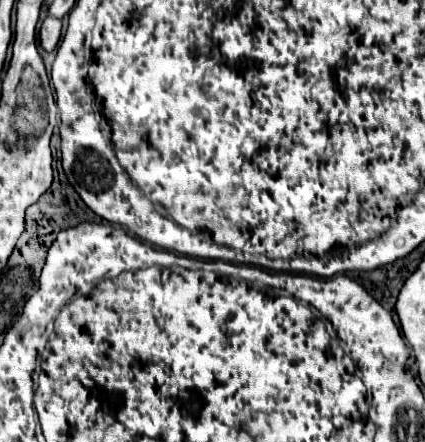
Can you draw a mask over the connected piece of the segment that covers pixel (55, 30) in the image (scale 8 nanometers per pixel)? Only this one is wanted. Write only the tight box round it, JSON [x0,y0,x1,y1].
[39,16,61,52]

